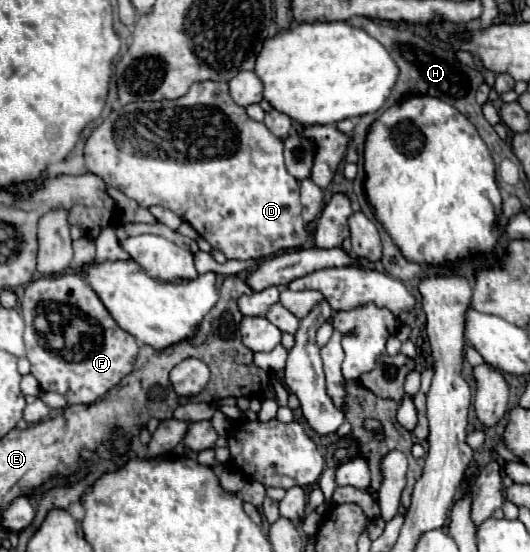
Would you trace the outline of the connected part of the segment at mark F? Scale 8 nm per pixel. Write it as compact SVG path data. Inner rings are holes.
M80 274L44 276L30 282L22 298L22 316L26 322L24 342L32 374L42 390L58 392L68 404L90 404L132 372L140 344L116 324L98 294ZM36 316L48 320L50 334L56 338L60 336L60 342L52 342L46 334L38 334L34 326Z

